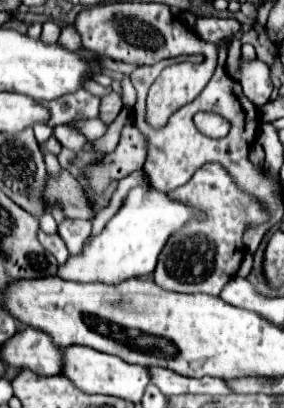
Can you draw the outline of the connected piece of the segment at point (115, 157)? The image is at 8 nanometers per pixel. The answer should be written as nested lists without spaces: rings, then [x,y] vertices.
[[[124,124],[120,132],[120,142],[114,152],[106,154],[102,160],[90,164],[86,168],[86,178],[94,192],[102,192],[108,182],[120,180],[144,166],[146,160],[146,140],[132,126]]]

